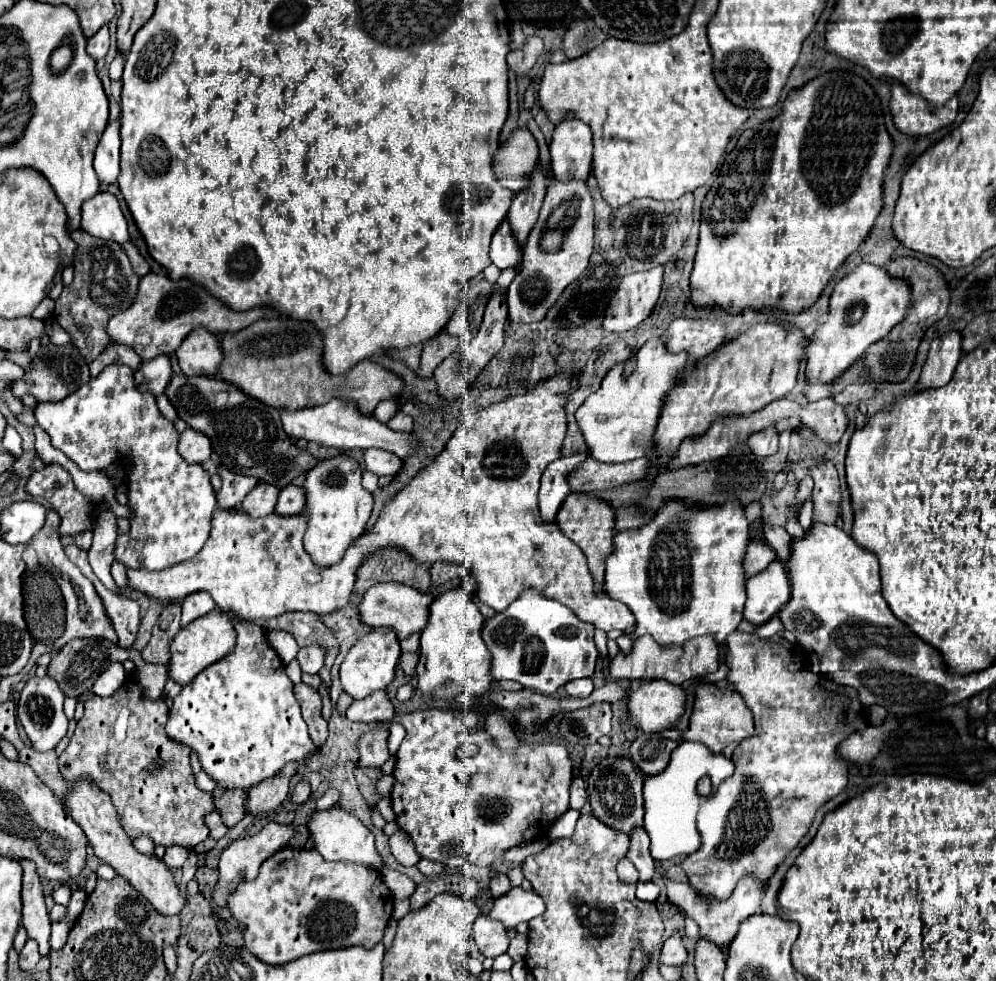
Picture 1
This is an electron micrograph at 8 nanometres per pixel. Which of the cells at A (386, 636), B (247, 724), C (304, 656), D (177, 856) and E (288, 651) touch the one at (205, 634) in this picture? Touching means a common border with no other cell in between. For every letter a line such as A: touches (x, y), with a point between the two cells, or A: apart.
A: apart
B: touches (217, 659)
C: apart
D: apart
E: apart

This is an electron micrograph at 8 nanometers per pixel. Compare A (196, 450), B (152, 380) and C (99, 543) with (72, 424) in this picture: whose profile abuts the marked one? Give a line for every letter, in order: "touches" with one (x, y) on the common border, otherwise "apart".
A: touches (181, 454)
B: touches (138, 386)
C: touches (114, 547)

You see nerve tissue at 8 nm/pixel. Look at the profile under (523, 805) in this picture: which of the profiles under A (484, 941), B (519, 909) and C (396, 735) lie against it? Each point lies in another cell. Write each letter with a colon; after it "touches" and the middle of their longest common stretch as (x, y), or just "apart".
A: apart
B: apart
C: touches (404, 734)

